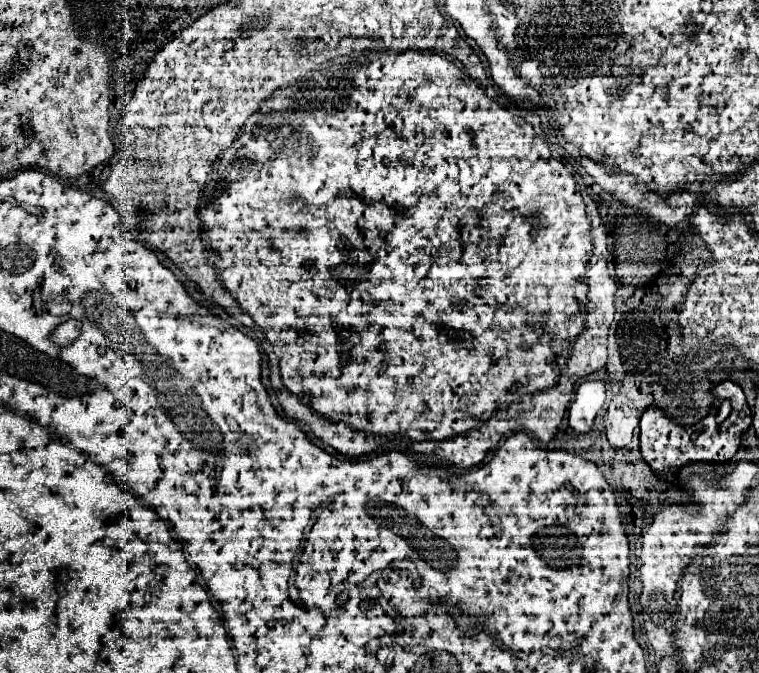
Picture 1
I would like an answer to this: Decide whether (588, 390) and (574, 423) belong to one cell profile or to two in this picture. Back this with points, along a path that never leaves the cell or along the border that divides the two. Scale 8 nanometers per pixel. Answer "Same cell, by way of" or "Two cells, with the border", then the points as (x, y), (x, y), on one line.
Same cell, by way of (574, 422)

